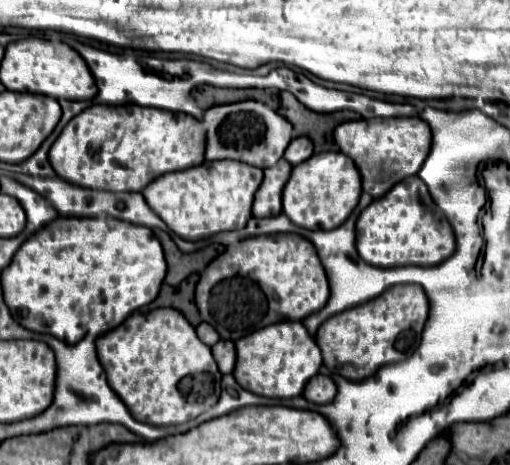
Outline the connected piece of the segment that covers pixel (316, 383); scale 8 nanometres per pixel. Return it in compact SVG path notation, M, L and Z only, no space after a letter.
M314 375L304 389L304 399L312 403L330 403L334 395L336 395L336 385L330 377L324 375Z

